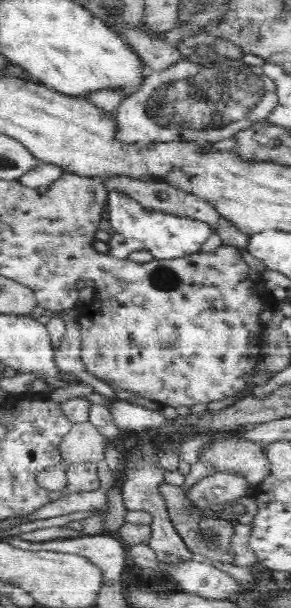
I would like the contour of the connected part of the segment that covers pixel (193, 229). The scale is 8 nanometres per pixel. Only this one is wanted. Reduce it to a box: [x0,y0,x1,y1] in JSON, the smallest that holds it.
[106,192,213,260]

